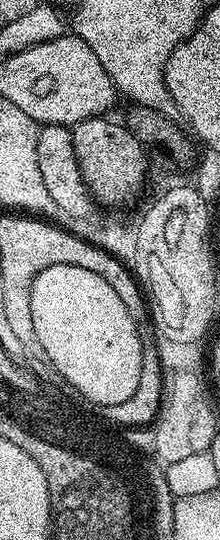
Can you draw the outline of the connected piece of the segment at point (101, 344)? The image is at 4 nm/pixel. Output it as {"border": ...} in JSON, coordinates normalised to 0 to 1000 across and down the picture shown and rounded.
{"border":[[[245,489],[245,496],[218,498],[186,509],[186,528],[200,537],[145,535],[145,574],[118,589],[164,589],[164,613],[150,619],[182,619],[182,633],[218,641],[218,656],[236,656],[236,683],[259,694],[277,693],[314,707],[323,720],[382,722],[382,741],[400,737],[455,737],[455,744],[545,744],[545,737],[582,737],[600,722],[618,722],[618,700],[636,700],[636,633],[618,633],[618,611],[600,611],[600,596],[582,596],[582,581],[564,581],[564,567],[545,567],[545,552],[527,552],[536,541],[509,544],[491,537],[500,526],[473,530],[482,520],[455,522],[436,507],[400,507],[400,500],[327,500],[327,493],[295,489]]]}

